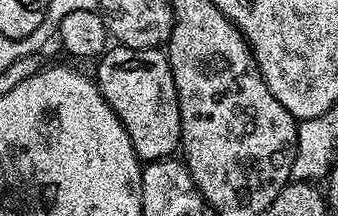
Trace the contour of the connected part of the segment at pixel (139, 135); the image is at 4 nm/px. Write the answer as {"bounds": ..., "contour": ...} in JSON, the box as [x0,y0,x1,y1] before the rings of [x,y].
{"bounds":[95,45,181,159],"contour":[[[117,45],[114,48],[114,51],[113,48],[106,50],[95,63],[95,82],[101,95],[119,117],[123,129],[127,129],[138,159],[170,158],[181,145],[181,118],[168,54],[156,47],[131,49]]]}

